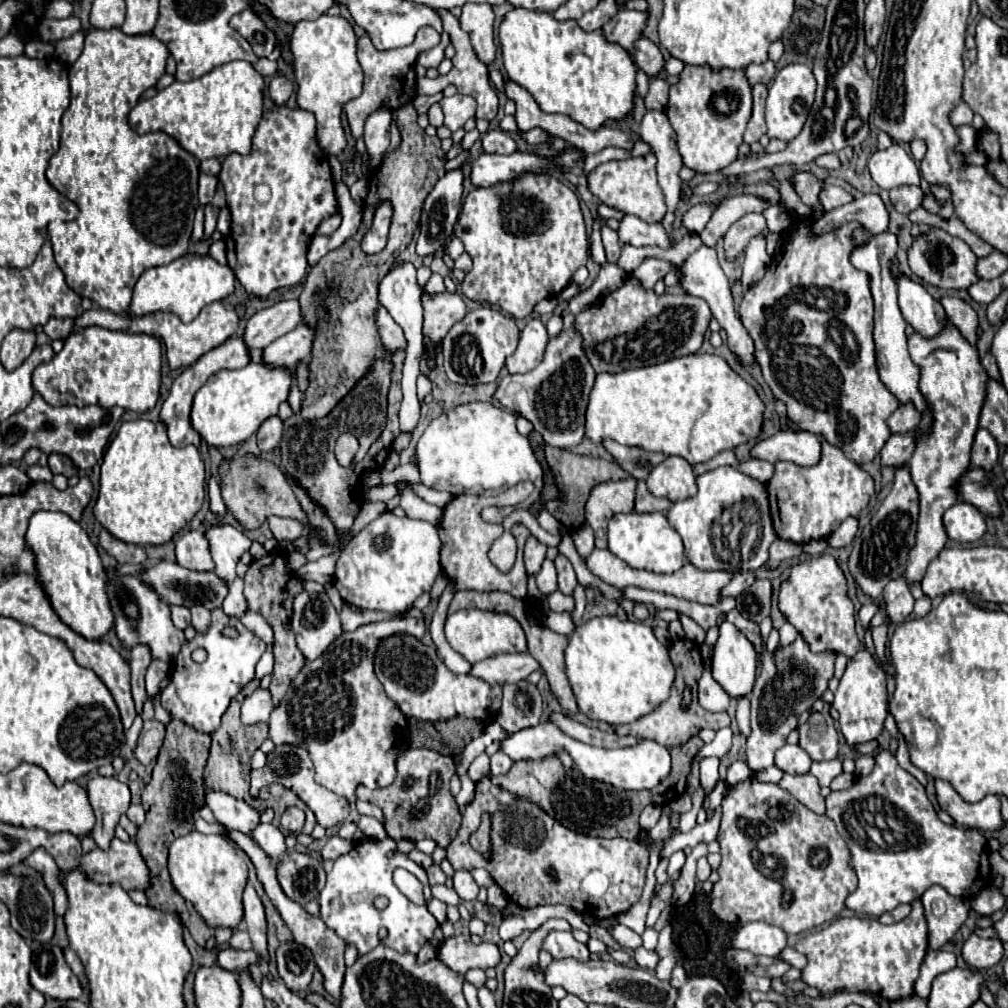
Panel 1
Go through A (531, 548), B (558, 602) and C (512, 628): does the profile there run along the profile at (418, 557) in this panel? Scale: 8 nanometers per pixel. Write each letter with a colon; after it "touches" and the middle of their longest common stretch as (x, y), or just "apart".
A: apart
B: apart
C: apart

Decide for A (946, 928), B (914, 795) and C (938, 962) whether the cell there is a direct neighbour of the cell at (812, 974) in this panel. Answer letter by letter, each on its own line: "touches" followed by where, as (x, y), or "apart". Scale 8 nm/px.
A: touches (926, 921)
B: touches (865, 916)
C: touches (919, 970)

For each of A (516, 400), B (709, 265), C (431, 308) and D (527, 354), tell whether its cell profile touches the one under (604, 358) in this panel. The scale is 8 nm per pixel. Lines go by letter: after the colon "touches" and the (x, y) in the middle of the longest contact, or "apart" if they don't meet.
A: touches (582, 346)
B: touches (699, 297)
C: apart
D: apart

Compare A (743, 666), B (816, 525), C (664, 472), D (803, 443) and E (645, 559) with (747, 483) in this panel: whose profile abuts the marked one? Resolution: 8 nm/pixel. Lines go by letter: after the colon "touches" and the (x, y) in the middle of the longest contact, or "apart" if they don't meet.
A: apart
B: touches (770, 511)
C: touches (689, 496)
D: apart
E: touches (679, 535)

